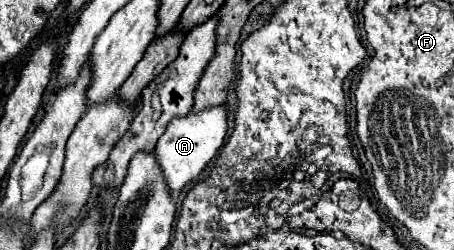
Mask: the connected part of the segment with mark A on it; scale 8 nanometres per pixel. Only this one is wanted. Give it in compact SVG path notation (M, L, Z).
M214 105L214 109L204 109L200 113L188 113L184 117L174 117L168 125L168 131L160 137L156 145L158 163L164 171L166 183L170 191L182 189L186 183L194 181L208 161L218 153L218 149L224 145L224 137L228 131L228 109L226 105Z

